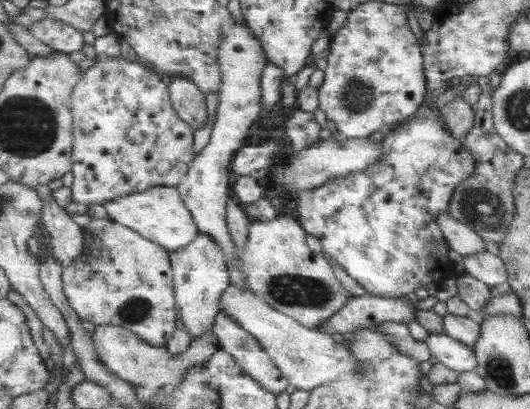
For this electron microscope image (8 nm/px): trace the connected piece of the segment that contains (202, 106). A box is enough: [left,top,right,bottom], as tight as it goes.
[170,74,209,130]

